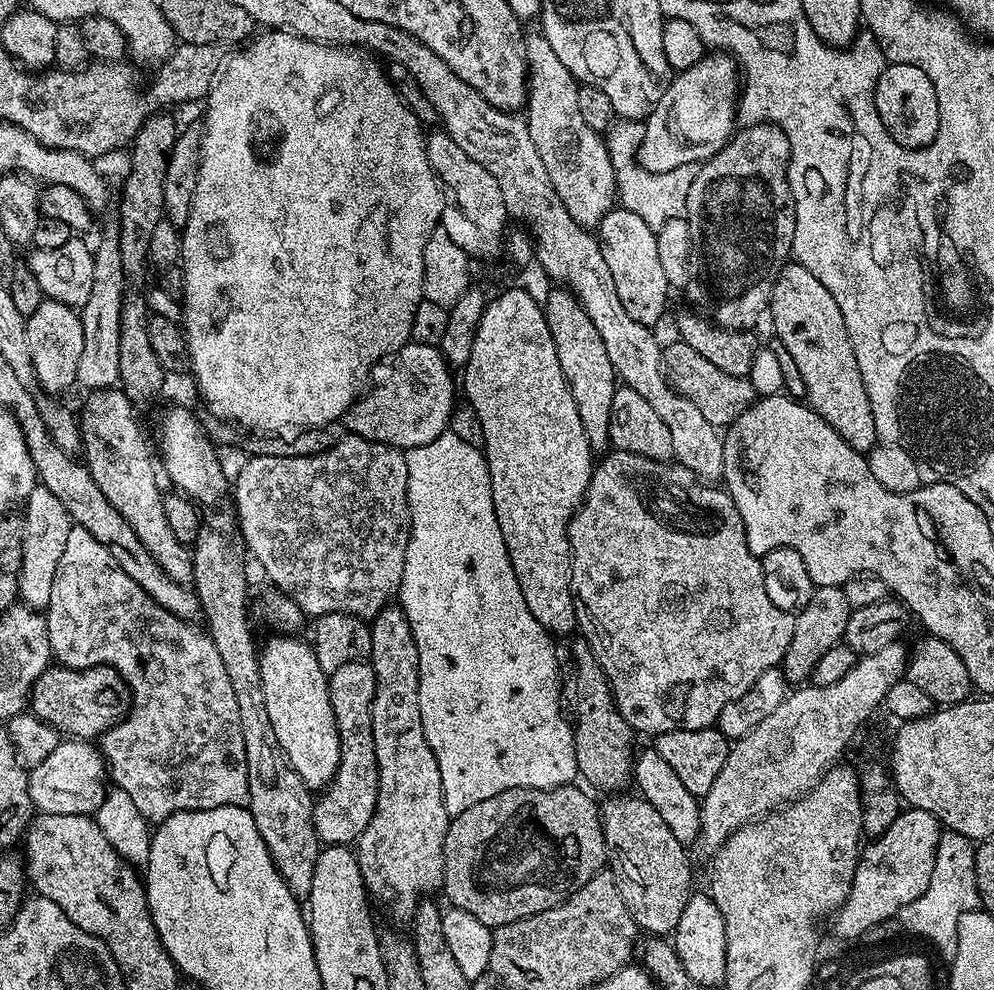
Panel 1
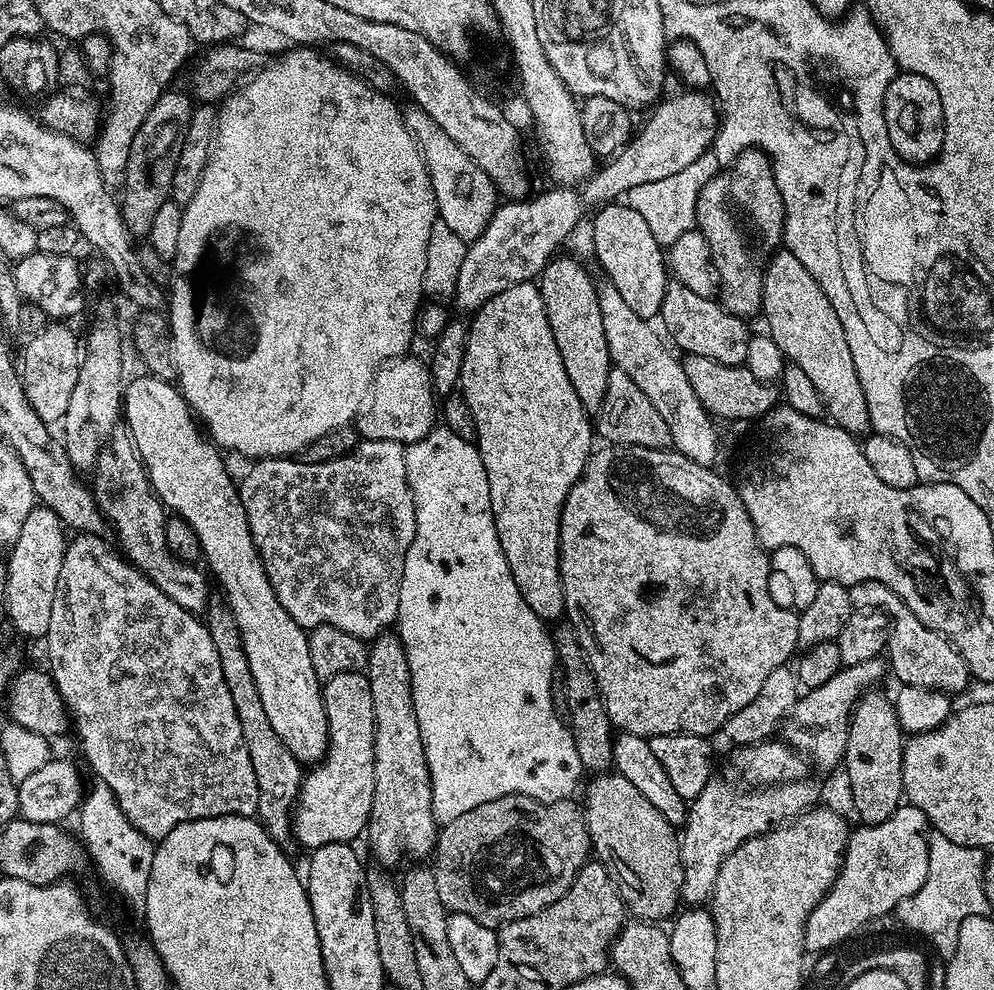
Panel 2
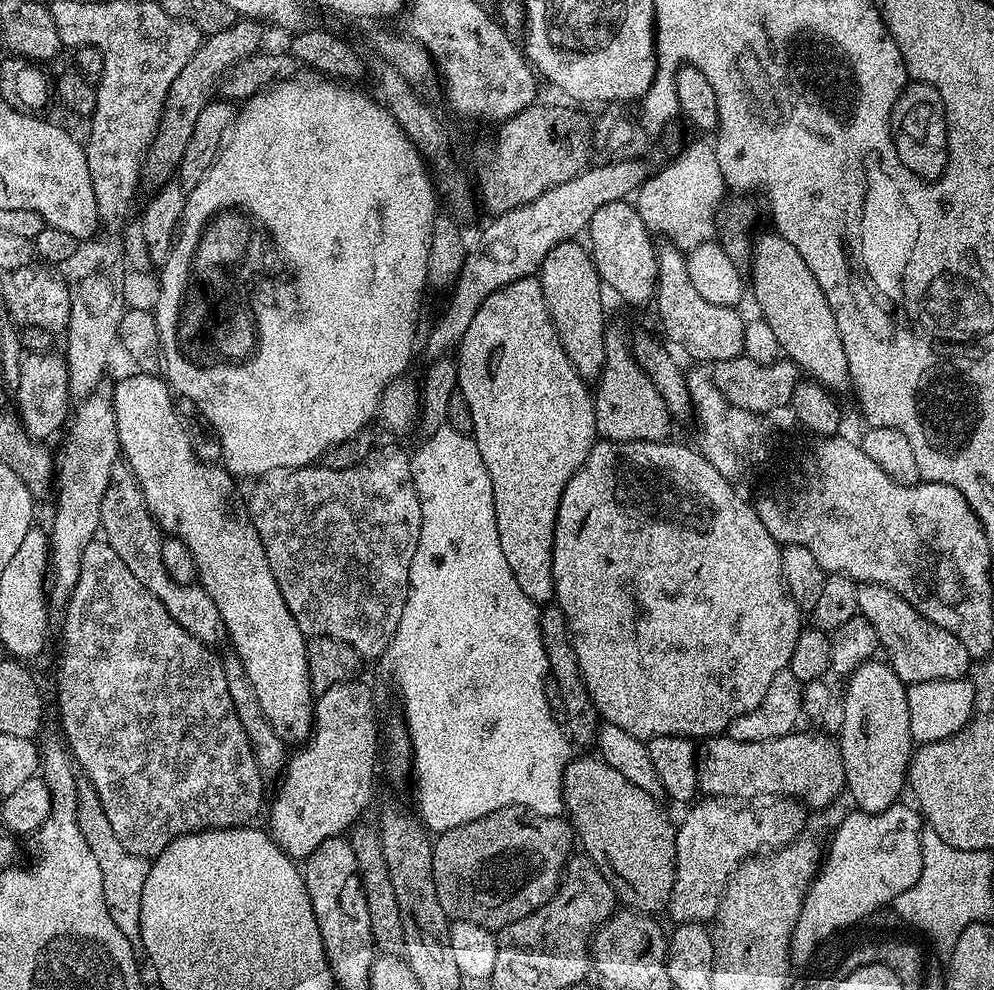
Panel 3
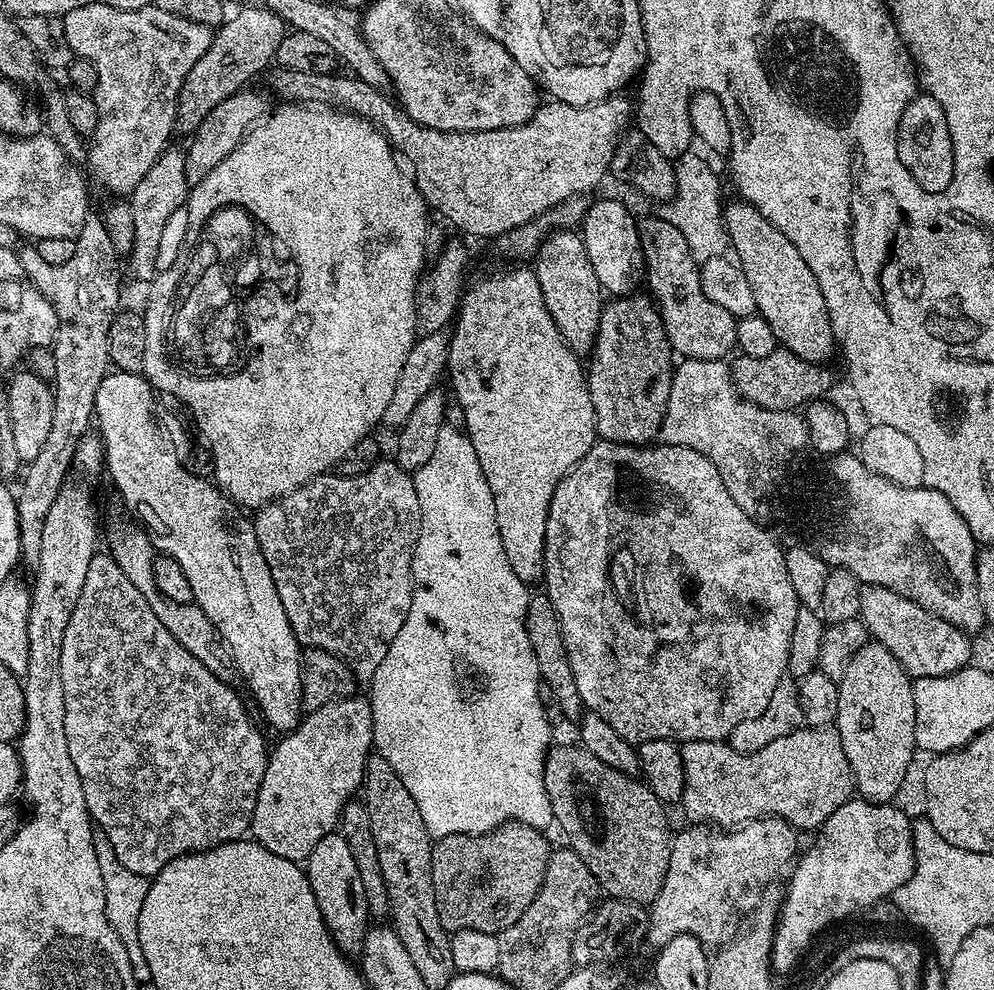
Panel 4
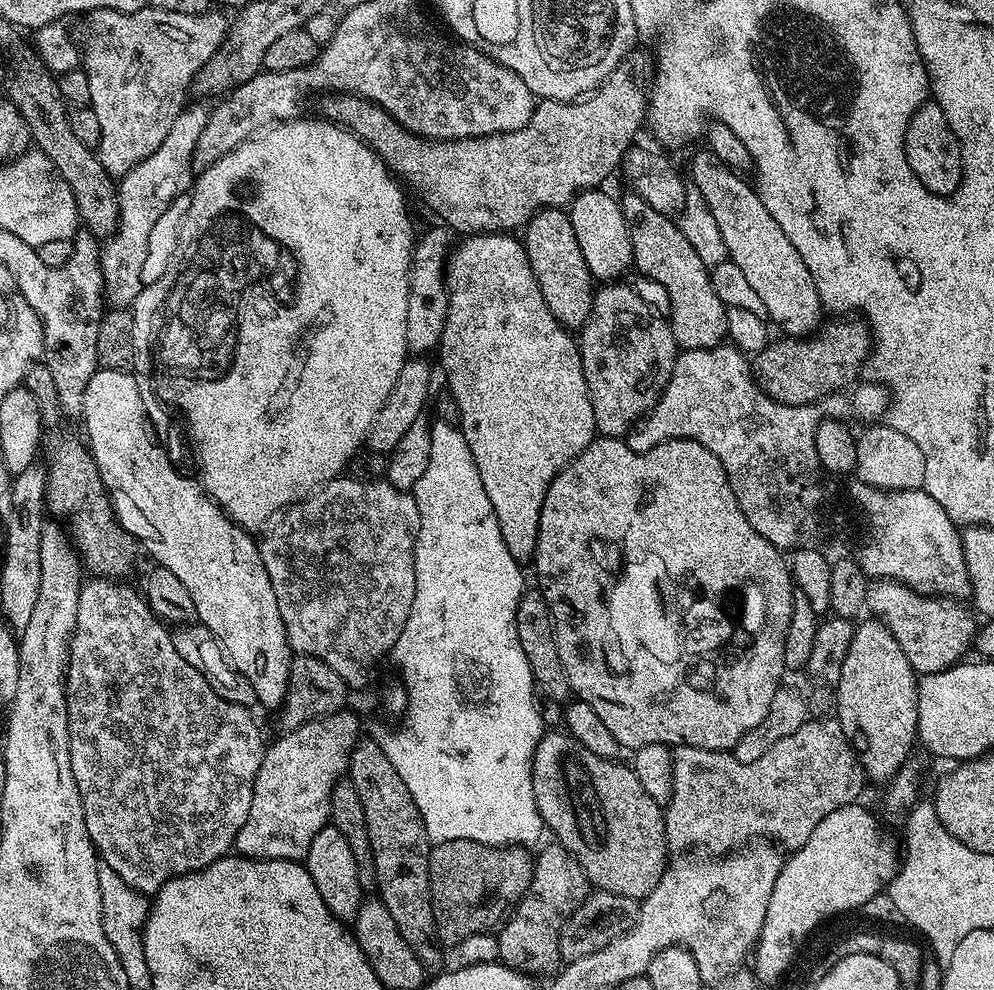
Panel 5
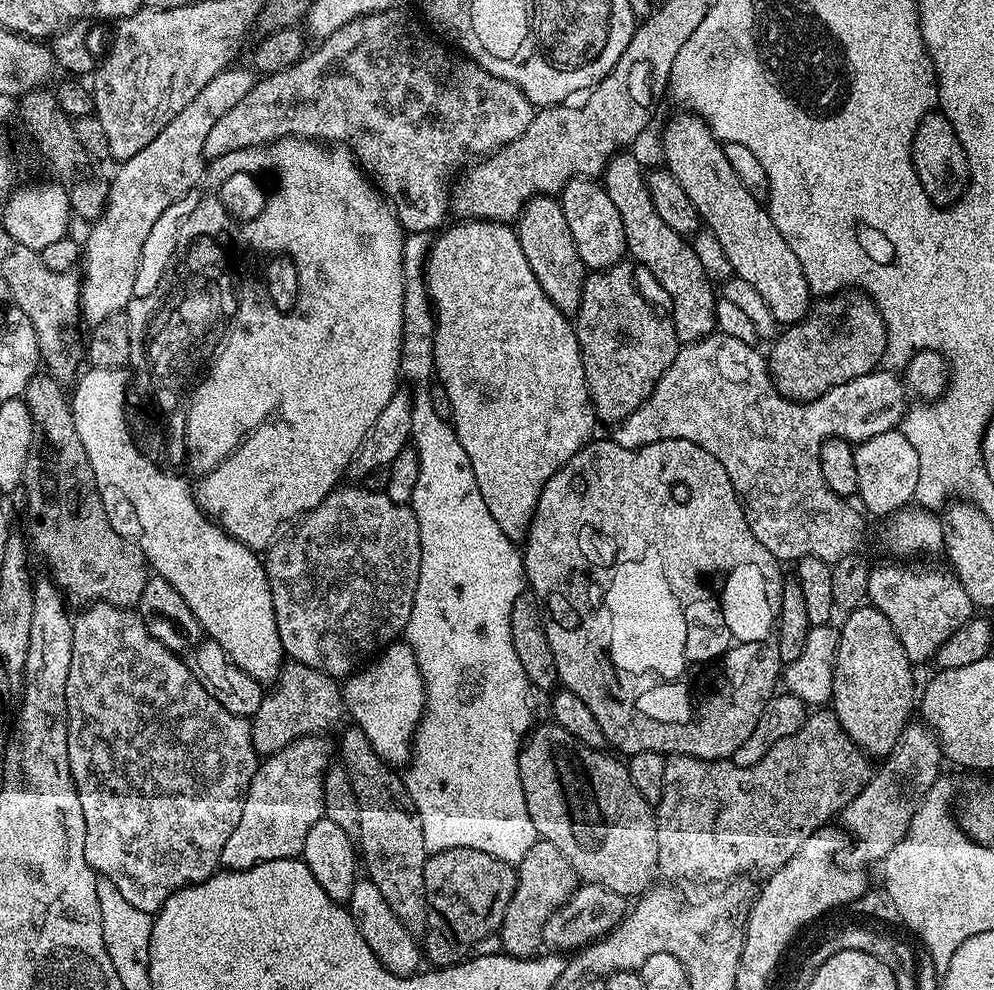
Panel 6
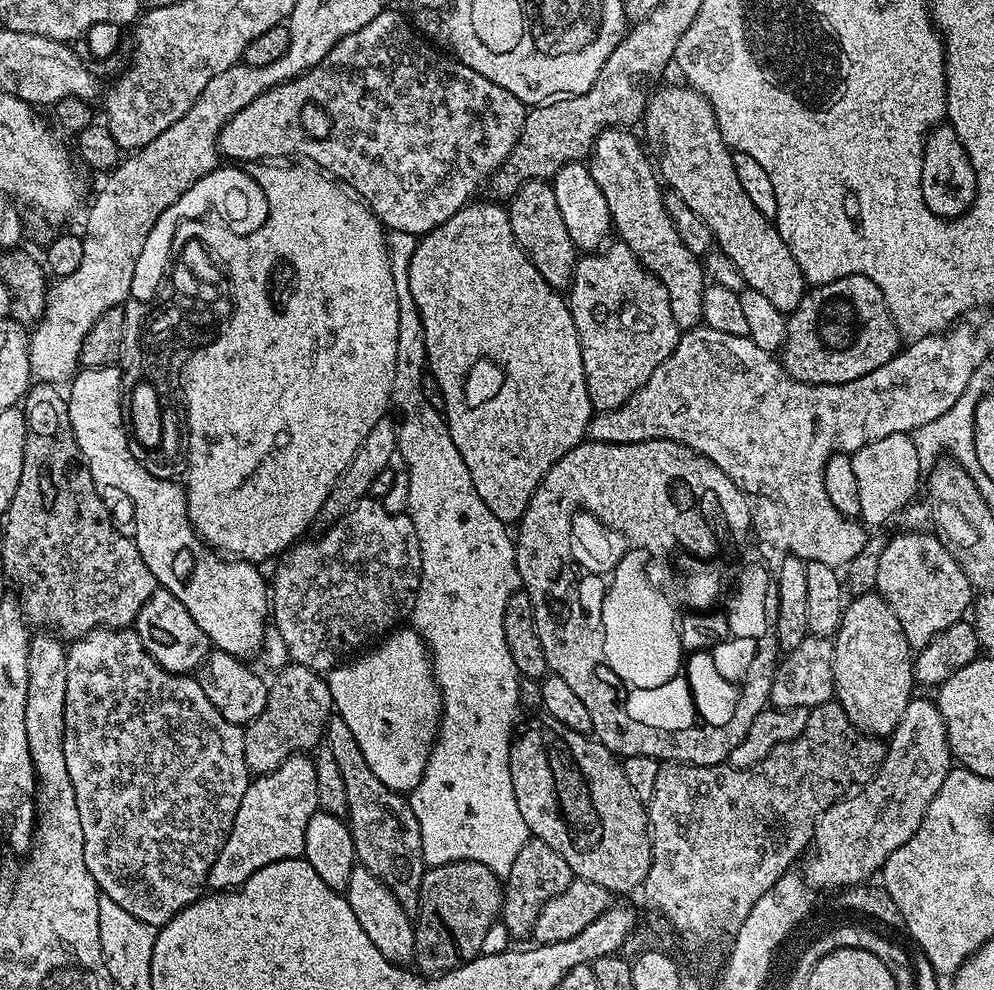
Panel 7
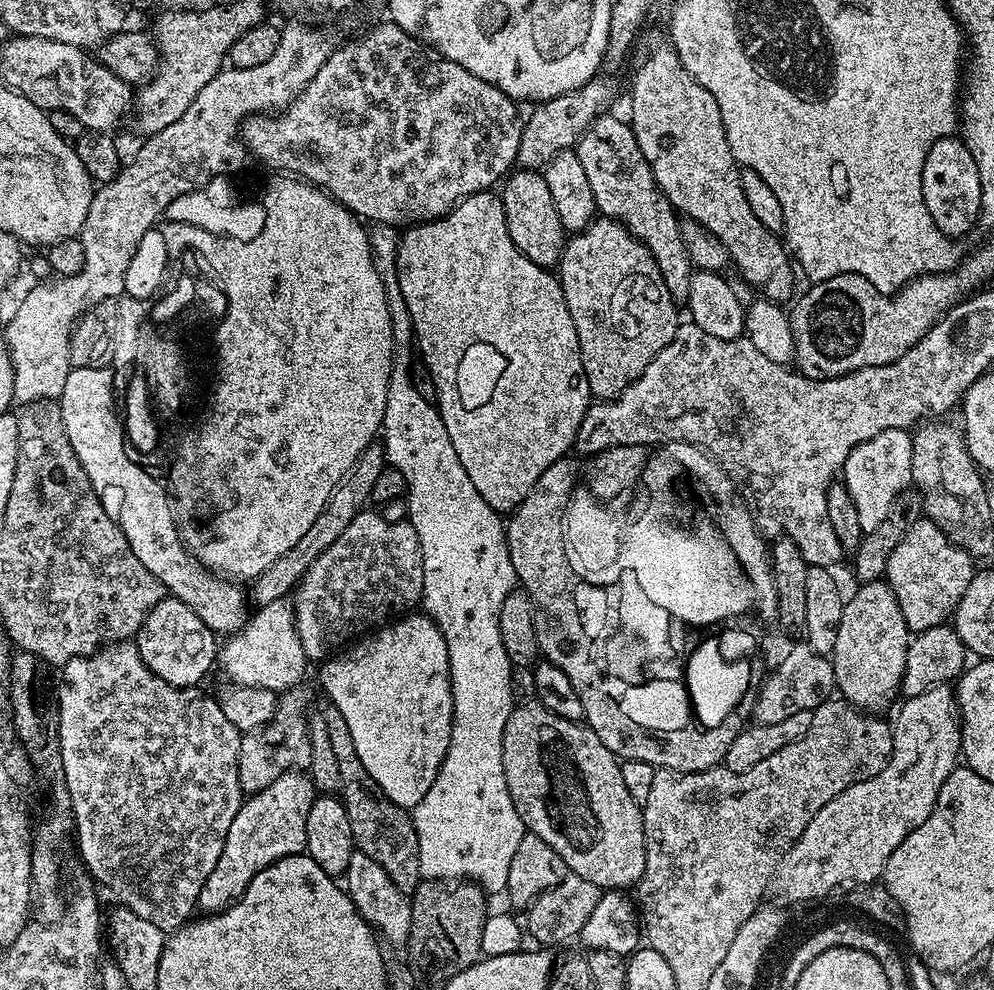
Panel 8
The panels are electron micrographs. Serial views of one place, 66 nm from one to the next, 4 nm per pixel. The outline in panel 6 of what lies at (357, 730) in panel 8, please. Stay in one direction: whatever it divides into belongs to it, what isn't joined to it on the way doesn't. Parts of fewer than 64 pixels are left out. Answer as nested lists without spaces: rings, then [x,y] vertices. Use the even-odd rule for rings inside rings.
[[[393,642],[383,649],[367,666],[361,667],[343,681],[342,691],[347,715],[352,715],[355,727],[360,728],[366,738],[370,738],[370,746],[387,764],[404,766],[411,761],[412,746],[416,728],[424,713],[424,683],[418,662],[414,658],[414,650],[407,642]]]

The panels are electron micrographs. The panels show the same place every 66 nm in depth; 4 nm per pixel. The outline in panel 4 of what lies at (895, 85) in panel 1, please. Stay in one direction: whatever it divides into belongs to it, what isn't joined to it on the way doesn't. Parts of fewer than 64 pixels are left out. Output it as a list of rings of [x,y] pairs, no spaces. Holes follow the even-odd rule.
[[[913,95],[906,110],[902,110],[902,118],[896,131],[898,158],[902,166],[906,166],[914,182],[922,186],[922,190],[941,192],[946,190],[946,186],[950,186],[950,178],[954,178],[954,146],[942,106],[938,106],[938,102],[932,96],[919,95]]]

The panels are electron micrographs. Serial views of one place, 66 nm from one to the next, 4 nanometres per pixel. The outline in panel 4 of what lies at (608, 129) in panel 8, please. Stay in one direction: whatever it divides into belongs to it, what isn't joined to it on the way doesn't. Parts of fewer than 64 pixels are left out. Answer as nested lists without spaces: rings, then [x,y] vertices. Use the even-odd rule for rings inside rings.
[[[656,214],[641,219],[638,227],[644,255],[646,288],[648,284],[652,291],[651,299],[658,305],[673,353],[689,360],[724,360],[727,352],[736,348],[737,317],[732,316],[730,310],[722,310],[718,302],[710,302],[710,298],[706,298],[700,285],[700,264],[678,226],[665,220],[663,215]]]

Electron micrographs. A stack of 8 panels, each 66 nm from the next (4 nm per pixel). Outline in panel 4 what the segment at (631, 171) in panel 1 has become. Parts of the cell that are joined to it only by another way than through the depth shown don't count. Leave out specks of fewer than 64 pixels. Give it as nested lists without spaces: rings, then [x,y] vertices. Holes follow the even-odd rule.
[[[689,150],[675,161],[677,190],[672,199],[663,205],[662,215],[672,225],[678,226],[697,263],[723,255],[728,248],[727,228],[724,226],[725,201],[720,200],[720,180],[716,172],[696,153]]]

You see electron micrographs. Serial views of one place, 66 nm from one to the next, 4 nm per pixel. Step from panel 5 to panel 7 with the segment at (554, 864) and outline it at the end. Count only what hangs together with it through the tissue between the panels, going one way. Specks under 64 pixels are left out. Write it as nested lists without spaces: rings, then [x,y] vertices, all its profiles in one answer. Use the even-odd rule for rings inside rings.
[[[529,838],[526,846],[518,850],[518,858],[514,858],[514,866],[510,866],[510,874],[503,881],[504,904],[500,908],[500,920],[511,934],[513,941],[519,942],[523,936],[532,936],[534,922],[538,922],[538,914],[550,898],[562,894],[566,886],[572,884],[574,877],[570,866],[566,866],[566,858],[558,854],[546,842]]]

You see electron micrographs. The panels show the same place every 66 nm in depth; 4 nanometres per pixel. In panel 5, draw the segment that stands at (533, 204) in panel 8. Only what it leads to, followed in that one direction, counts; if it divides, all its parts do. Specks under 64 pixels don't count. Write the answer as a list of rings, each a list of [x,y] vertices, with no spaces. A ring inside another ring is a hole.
[[[544,208],[541,212],[537,212],[523,229],[522,243],[530,266],[534,270],[534,278],[538,278],[538,290],[542,290],[542,298],[546,298],[546,306],[550,306],[550,314],[554,314],[559,324],[569,330],[583,328],[586,318],[590,318],[594,281],[590,274],[590,266],[586,266],[586,258],[582,258],[578,238],[574,238],[574,226],[570,222],[568,212],[564,208]]]

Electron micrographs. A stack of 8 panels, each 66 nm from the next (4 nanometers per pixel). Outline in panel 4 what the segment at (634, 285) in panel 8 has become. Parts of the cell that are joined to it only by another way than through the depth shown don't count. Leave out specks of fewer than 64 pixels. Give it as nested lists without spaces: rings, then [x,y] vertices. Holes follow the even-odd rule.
[[[629,294],[609,299],[605,303],[600,312],[596,341],[586,364],[590,402],[594,402],[597,437],[613,440],[615,444],[644,446],[653,441],[660,433],[662,418],[666,414],[666,402],[670,398],[674,371],[672,344],[668,340],[659,311],[645,300],[640,294]]]

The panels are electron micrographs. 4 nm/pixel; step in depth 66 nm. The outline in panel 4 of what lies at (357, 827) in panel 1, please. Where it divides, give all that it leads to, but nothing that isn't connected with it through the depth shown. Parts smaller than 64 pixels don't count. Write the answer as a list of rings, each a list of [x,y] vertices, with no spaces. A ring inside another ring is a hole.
[[[360,694],[341,696],[322,706],[311,709],[301,719],[300,725],[281,735],[280,741],[268,753],[268,765],[262,774],[262,786],[258,786],[258,802],[254,806],[251,839],[261,844],[270,854],[278,854],[287,860],[307,861],[308,855],[326,834],[340,823],[340,811],[346,802],[361,791],[364,782],[364,766],[373,751],[372,705]]]

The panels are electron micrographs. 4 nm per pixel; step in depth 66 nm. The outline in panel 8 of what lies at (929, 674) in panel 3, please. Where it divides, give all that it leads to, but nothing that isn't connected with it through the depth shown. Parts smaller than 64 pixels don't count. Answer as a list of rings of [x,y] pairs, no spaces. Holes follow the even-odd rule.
[[[921,518],[906,530],[906,538],[894,546],[884,574],[890,590],[894,590],[894,598],[898,598],[898,610],[902,610],[902,618],[906,618],[909,633],[937,627],[955,613],[962,594],[966,594],[972,581],[972,564],[973,557],[953,544],[934,521]]]

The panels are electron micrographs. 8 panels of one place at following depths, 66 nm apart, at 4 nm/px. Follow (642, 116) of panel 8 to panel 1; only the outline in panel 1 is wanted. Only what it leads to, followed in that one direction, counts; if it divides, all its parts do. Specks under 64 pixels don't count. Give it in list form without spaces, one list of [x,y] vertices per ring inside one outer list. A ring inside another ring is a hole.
[[[789,262],[774,282],[771,316],[775,339],[798,362],[802,382],[806,382],[807,403],[854,450],[871,452],[878,443],[874,410],[870,410],[870,398],[866,398],[866,386],[862,382],[862,370],[858,370],[858,358],[854,358],[846,318],[842,318],[834,294],[806,266]]]

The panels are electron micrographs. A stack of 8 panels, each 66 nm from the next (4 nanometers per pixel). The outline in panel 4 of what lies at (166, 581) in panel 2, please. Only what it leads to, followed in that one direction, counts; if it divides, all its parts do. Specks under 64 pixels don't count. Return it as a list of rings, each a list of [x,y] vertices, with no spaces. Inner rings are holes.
[[[132,518],[112,520],[108,524],[107,551],[114,558],[114,562],[118,562],[122,574],[126,574],[126,578],[130,578],[130,583],[140,591],[142,598],[150,602],[150,610],[158,614],[158,622],[162,622],[162,626],[166,626],[166,630],[170,630],[170,634],[174,634],[174,638],[178,638],[178,642],[182,642],[182,646],[186,646],[186,650],[190,650],[190,654],[194,654],[194,658],[198,658],[198,662],[202,662],[202,666],[206,666],[219,680],[235,681],[238,673],[214,622],[210,622],[210,618],[206,618],[206,614],[194,602],[190,604],[170,602],[170,598],[163,596],[154,586],[154,562],[158,553],[152,547],[152,537],[147,531]]]

